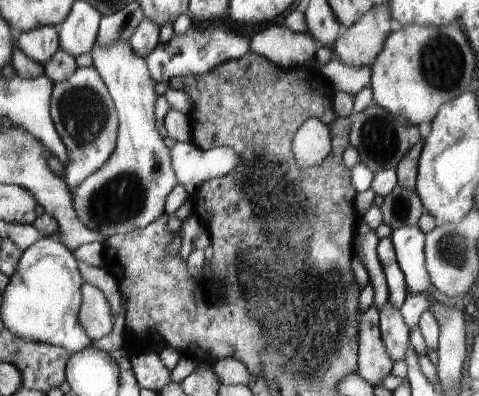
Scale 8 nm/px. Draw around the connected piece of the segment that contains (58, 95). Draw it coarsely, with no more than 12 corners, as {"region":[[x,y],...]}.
{"region":[[93,66],[54,84],[49,110],[71,192],[113,154],[117,110]]}

